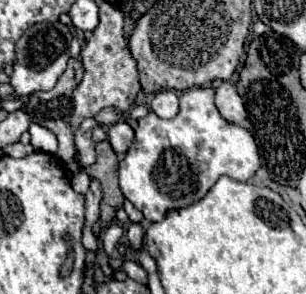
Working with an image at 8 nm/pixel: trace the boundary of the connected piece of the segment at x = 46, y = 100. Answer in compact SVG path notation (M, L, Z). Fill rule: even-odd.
M70 59L68 61L68 69L60 75L60 79L56 81L56 87L52 91L46 91L46 93L32 93L28 97L28 103L26 103L26 113L30 115L30 119L46 129L50 129L56 139L58 139L58 153L56 157L62 161L62 163L68 163L74 159L76 155L76 147L74 147L74 133L70 129L70 115L72 115L72 91L76 89L76 85L82 81L82 73L84 73L84 67L80 63L80 59Z

